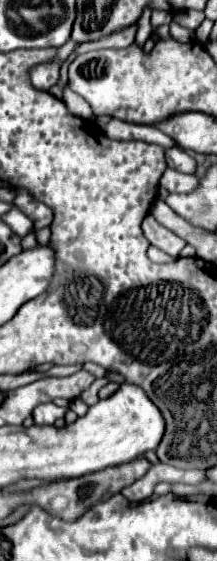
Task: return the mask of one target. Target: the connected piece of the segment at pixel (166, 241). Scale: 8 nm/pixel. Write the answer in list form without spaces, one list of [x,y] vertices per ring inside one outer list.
[[[151,213],[145,215],[145,219],[141,223],[141,229],[143,229],[143,235],[147,237],[147,241],[151,245],[163,249],[173,259],[177,259],[179,253],[181,253],[181,249],[185,247],[185,241],[181,237],[177,237],[173,231],[165,229],[163,225],[159,225]]]

